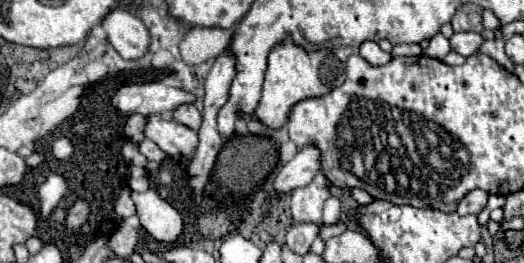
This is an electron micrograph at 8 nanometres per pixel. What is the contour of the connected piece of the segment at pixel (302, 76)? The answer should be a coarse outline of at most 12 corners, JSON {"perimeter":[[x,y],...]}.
{"perimeter":[[351,48],[269,54],[257,120],[283,128],[291,108],[345,82]]}

